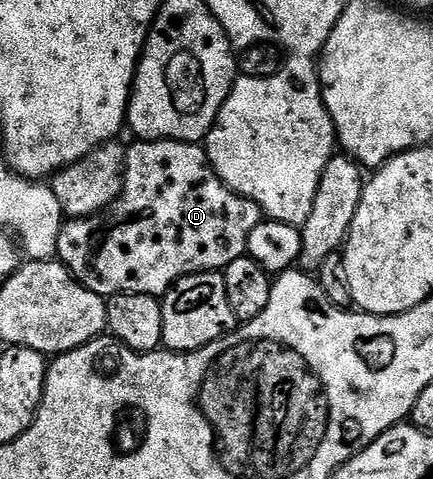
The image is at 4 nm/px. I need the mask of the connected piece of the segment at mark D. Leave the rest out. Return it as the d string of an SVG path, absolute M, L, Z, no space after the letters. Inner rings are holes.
M167 138L135 140L132 143L132 146L130 144L126 147L127 162L123 165L123 191L119 193L118 198L98 216L72 218L64 221L59 233L57 258L71 271L71 275L85 288L100 294L104 300L112 298L114 294L153 294L162 296L185 276L204 274L210 270L221 272L229 264L233 264L233 260L244 257L249 244L249 232L253 232L253 228L257 228L257 224L261 221L261 211L257 203L241 197L237 192L233 192L219 179L217 172L207 160L206 149L202 145L193 142L170 142Z

